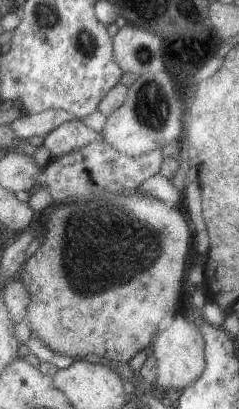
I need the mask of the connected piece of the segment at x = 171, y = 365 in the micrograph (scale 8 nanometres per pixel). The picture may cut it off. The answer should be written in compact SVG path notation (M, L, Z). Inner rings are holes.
M182 310L173 317L170 325L153 337L153 343L148 350L157 359L157 376L153 389L182 392L187 385L193 384L203 374L206 367L205 341L199 326L200 323L188 320L185 310Z

